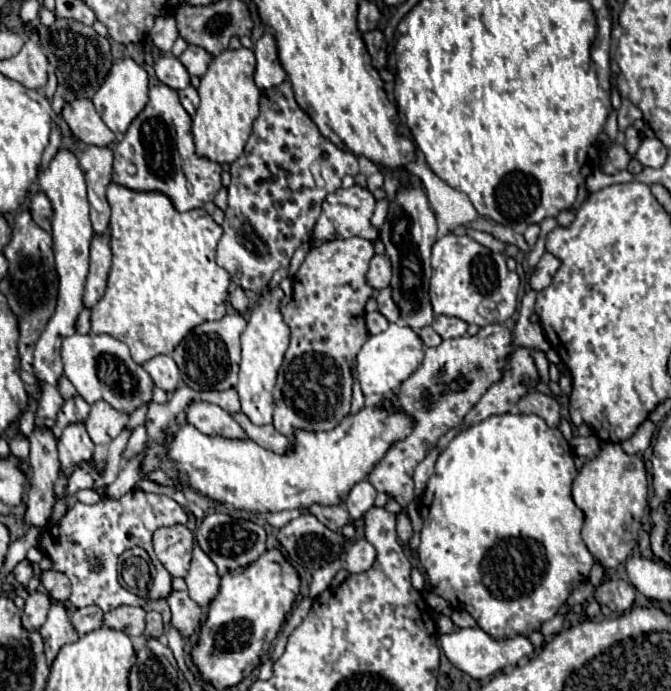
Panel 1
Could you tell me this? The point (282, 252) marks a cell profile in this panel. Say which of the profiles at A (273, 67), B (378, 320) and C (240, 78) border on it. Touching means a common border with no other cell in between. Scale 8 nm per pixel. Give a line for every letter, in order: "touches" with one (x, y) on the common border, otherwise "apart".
A: touches (274, 86)
B: apart
C: touches (251, 128)

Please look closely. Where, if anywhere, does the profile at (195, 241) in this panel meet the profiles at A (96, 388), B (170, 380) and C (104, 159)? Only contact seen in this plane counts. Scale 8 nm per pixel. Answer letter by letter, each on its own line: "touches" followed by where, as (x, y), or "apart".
A: touches (122, 342)
B: touches (155, 356)
C: touches (108, 206)

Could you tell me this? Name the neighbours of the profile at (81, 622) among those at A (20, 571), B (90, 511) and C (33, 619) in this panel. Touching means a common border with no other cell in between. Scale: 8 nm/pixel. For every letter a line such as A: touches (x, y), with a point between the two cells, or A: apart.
A: apart
B: touches (89, 605)
C: apart

